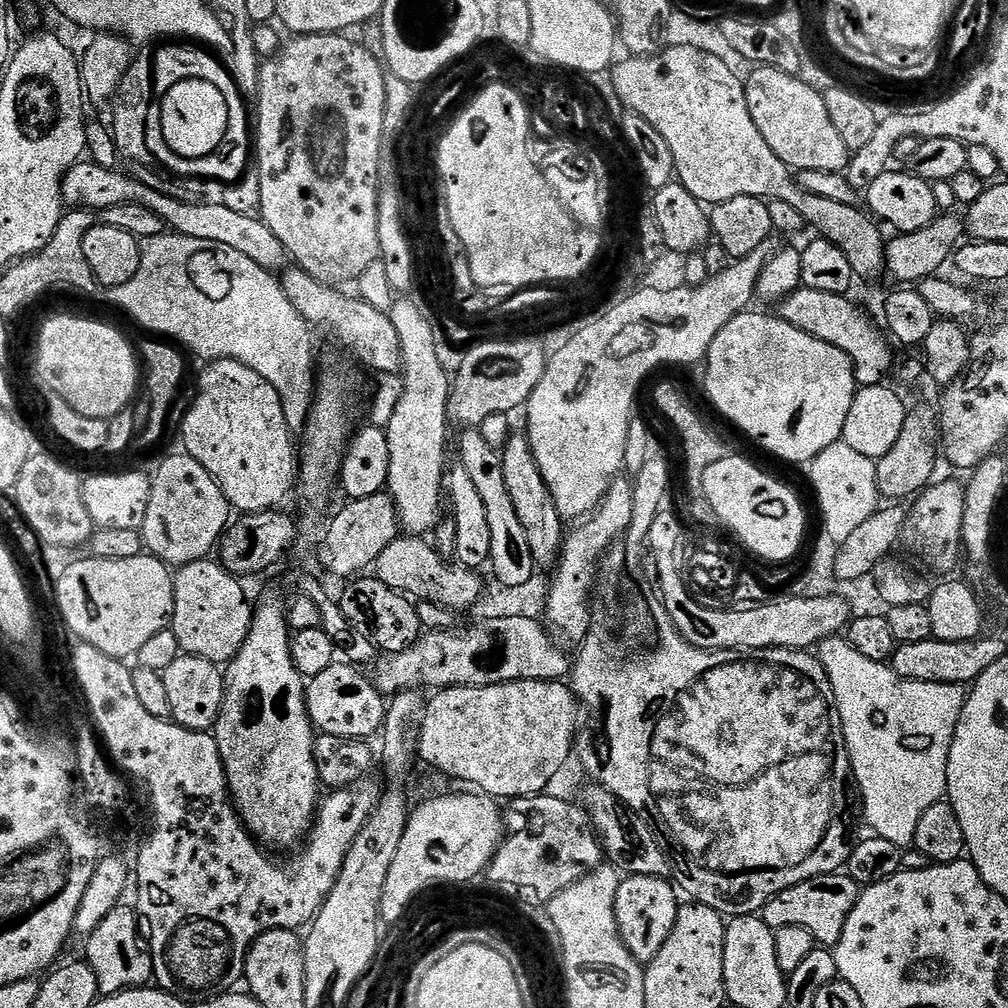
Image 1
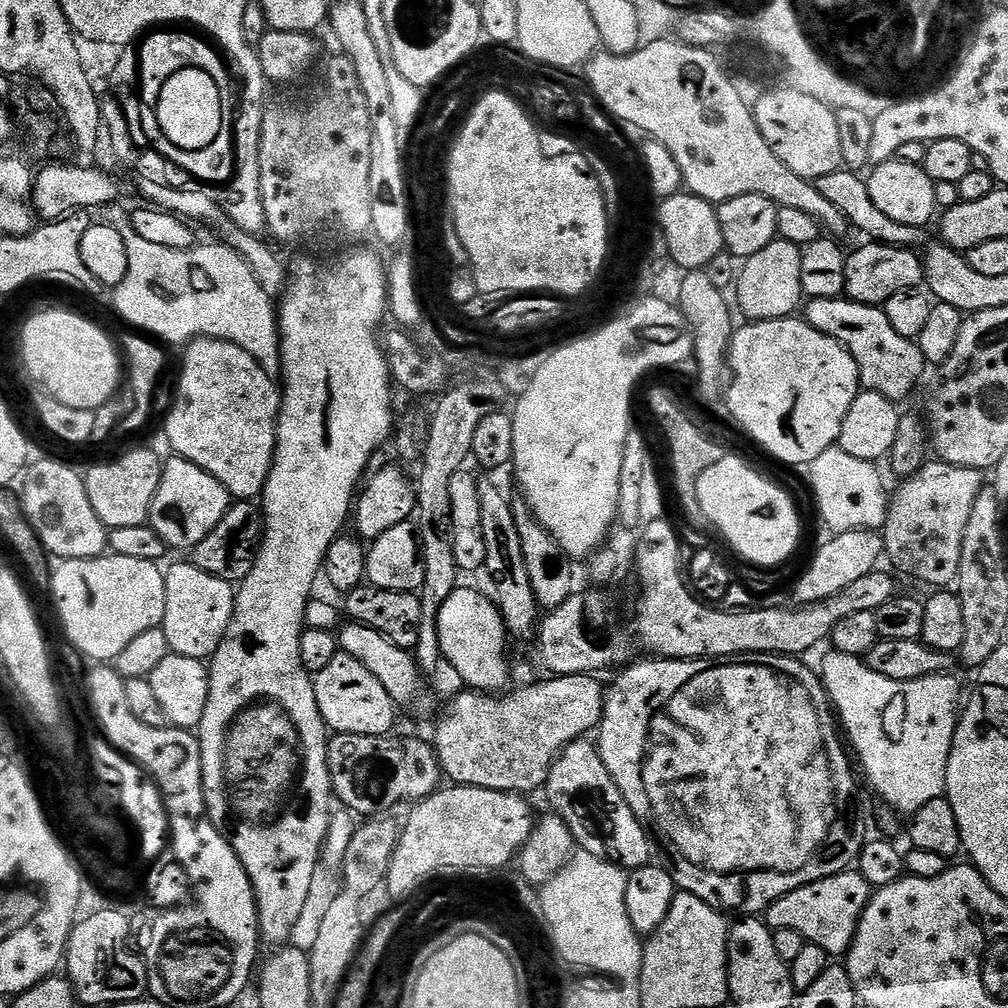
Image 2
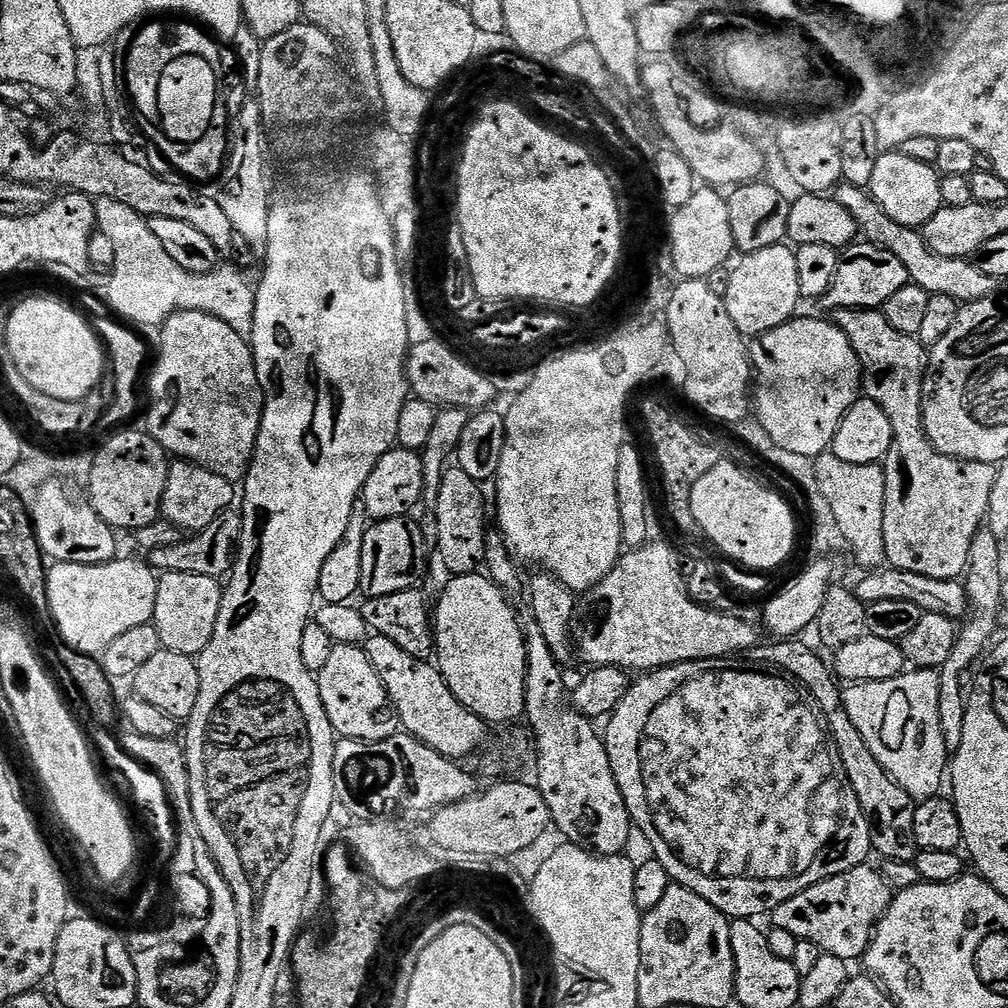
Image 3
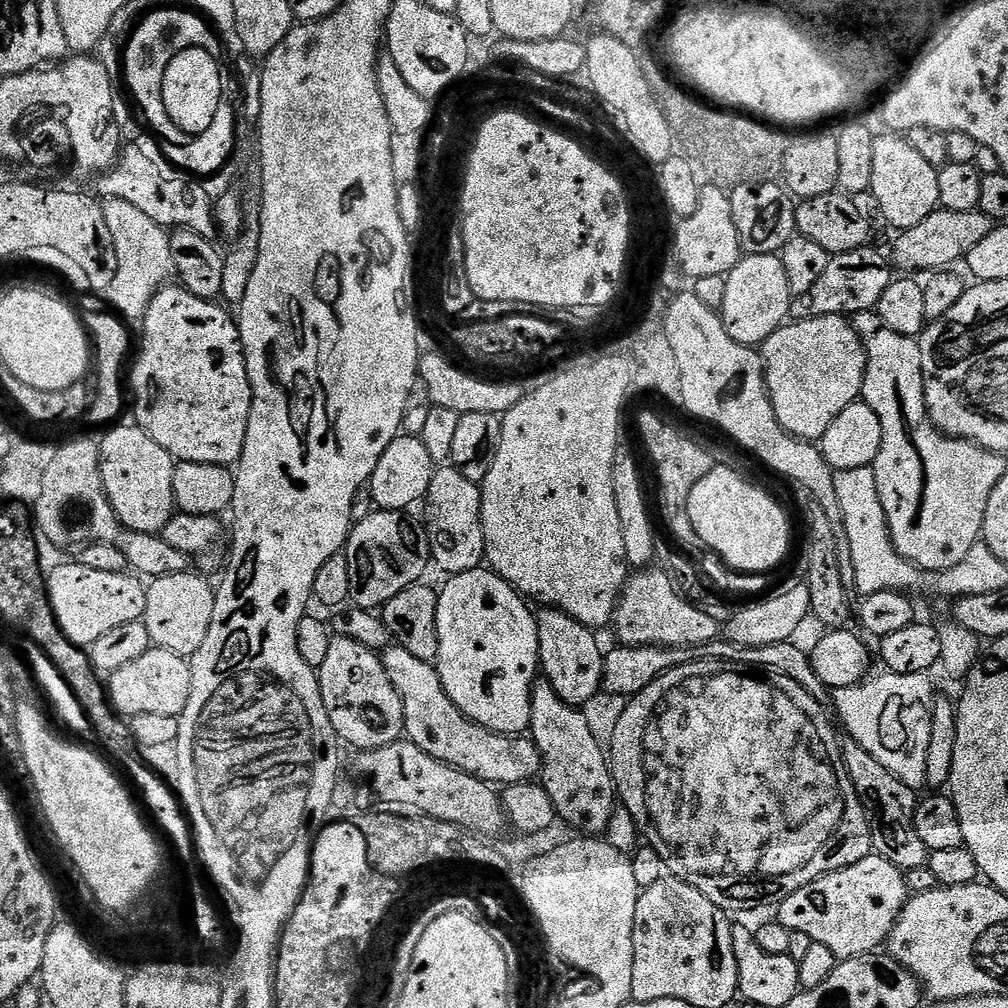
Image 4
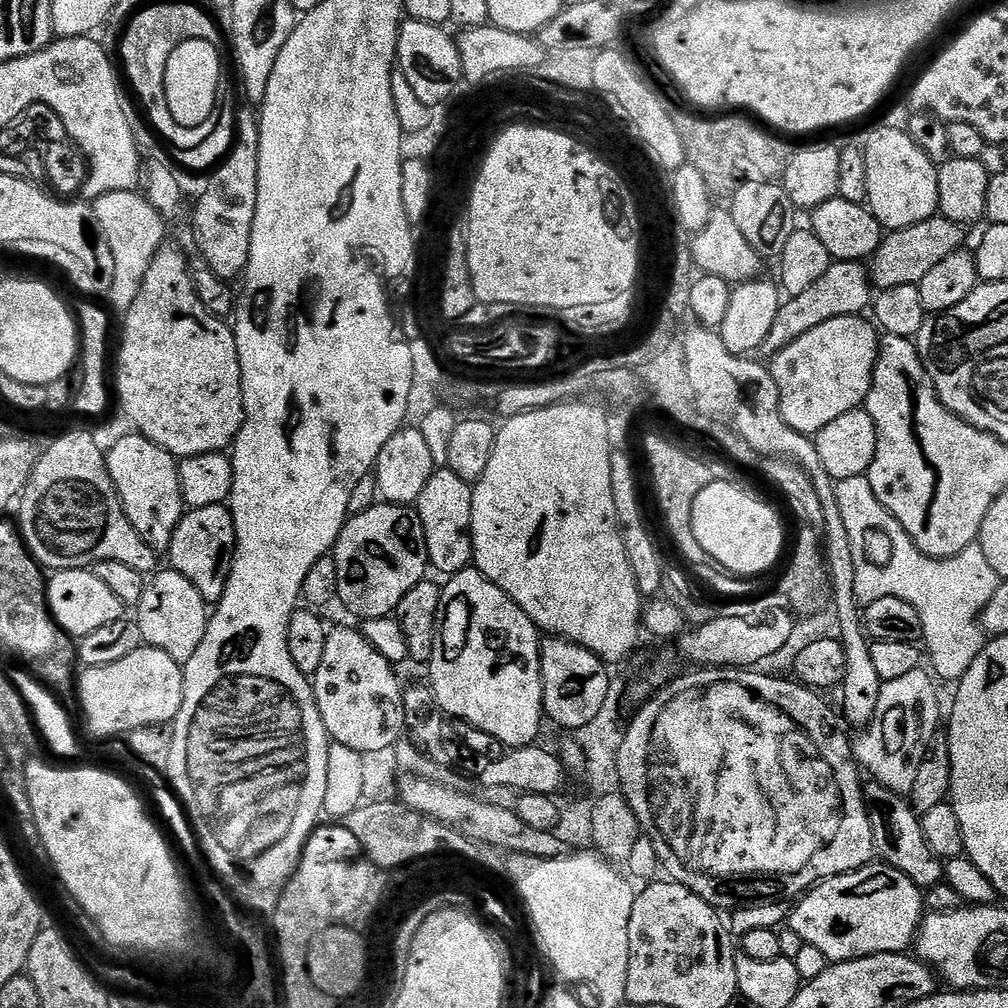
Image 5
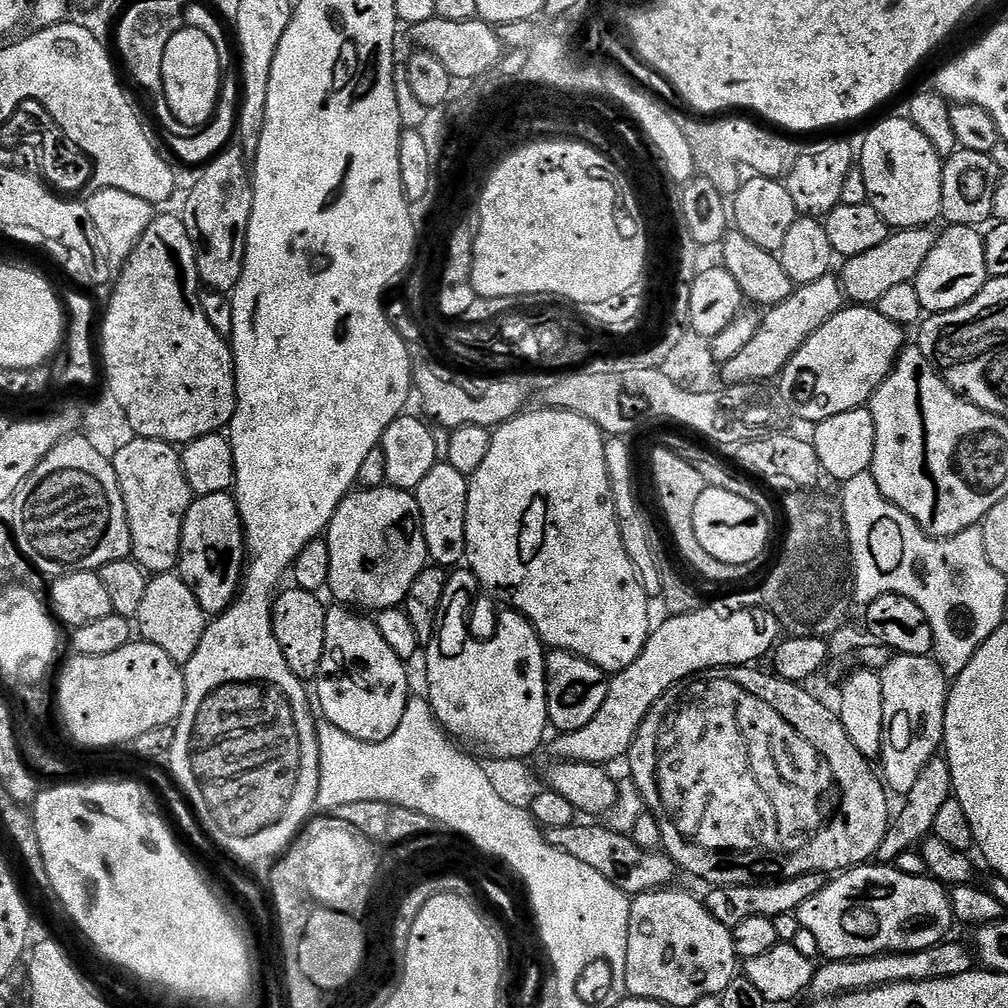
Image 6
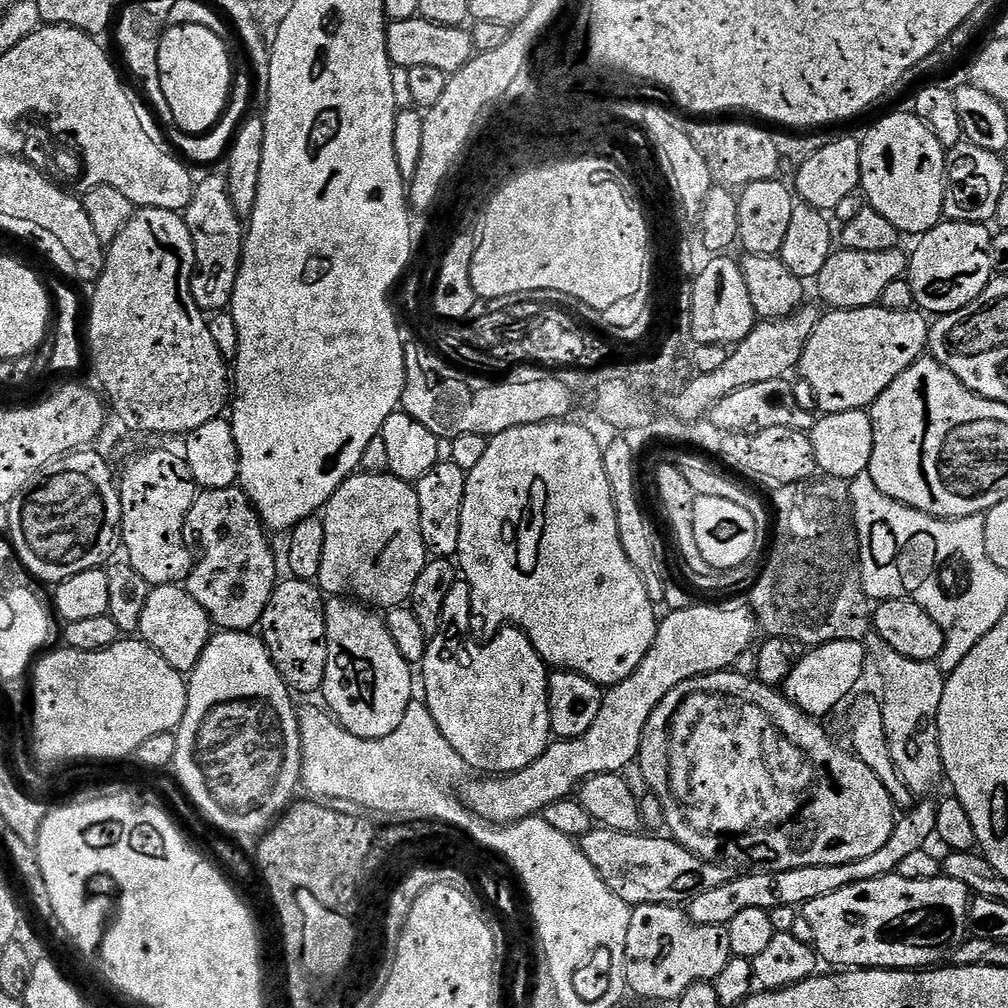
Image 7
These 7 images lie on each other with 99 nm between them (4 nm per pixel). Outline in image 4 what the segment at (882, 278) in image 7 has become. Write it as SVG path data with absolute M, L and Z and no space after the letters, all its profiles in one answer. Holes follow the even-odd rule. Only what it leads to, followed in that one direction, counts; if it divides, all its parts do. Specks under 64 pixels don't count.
M940 208L931 212L926 218L922 218L922 222L918 222L918 226L903 229L899 233L900 236L896 240L896 260L894 256L894 264L897 269L900 268L904 274L920 274L916 272L924 272L923 274L935 274L941 270L951 269L956 263L963 261L970 254L970 250L974 250L974 246L978 246L978 242L982 242L982 238L986 238L991 234L994 222L986 214L980 211L971 212L970 210L946 210Z

